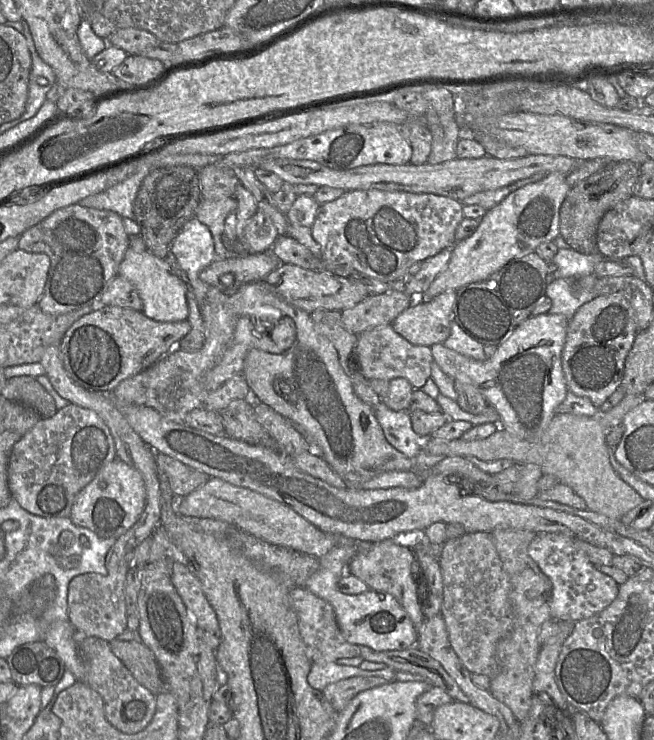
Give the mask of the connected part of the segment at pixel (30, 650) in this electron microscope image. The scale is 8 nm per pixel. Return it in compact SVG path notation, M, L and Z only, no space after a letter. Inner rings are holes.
M43 641L16 647L6 660L13 682L19 686L54 687L66 671L62 659Z

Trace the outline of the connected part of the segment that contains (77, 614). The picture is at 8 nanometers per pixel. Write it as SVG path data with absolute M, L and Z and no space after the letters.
M159 484L147 485L145 507L138 520L109 549L105 557L107 574L96 572L79 574L72 578L68 586L68 620L75 630L81 630L87 637L94 636L108 642L127 629L127 612L124 596L127 570L137 546L161 524Z

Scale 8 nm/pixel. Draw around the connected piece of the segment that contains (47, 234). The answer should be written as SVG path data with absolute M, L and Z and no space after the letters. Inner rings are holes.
M78 204L69 205L69 206L66 206L66 207L63 207L63 208L60 208L54 211L49 216L47 216L45 219L43 219L36 225L30 227L25 232L23 232L19 236L19 243L18 243L18 248L25 252L43 253L49 257L50 266L49 266L48 277L45 283L43 294L41 298L39 299L37 305L45 313L51 314L51 315L65 314L73 310L79 310L82 308L86 308L92 305L99 304L110 281L113 280L116 276L118 276L119 265L122 262L125 252L127 251L129 247L130 247L130 237L125 231L125 228L123 225L123 218L119 214L117 214L116 212L110 211L110 210L99 210L95 208L88 208L88 207L80 206Z

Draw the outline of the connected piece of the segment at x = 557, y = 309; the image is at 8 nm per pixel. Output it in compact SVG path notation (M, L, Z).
M555 278L547 285L546 296L552 301L547 313L563 314L570 320L580 306L597 297L594 290L589 293L575 283L577 279Z

